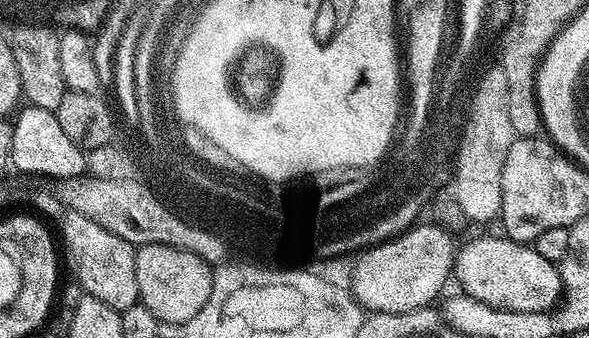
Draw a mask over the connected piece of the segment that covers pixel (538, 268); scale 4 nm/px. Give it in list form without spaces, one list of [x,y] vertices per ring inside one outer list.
[[[507,236],[499,237],[476,238],[459,247],[454,278],[460,281],[464,289],[461,291],[467,297],[482,300],[494,308],[506,308],[514,312],[551,311],[562,298],[557,263],[546,260],[546,256],[538,256],[531,245],[514,242]]]

